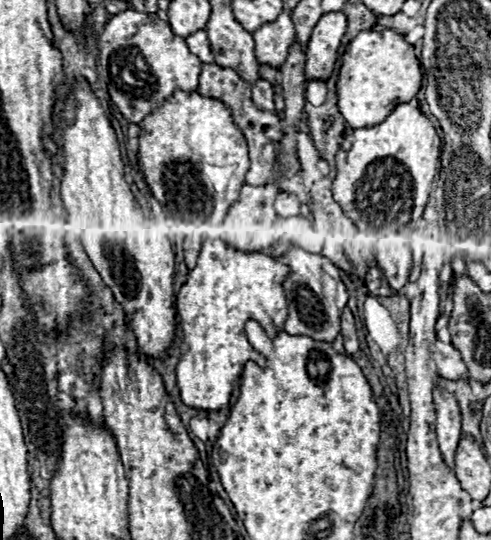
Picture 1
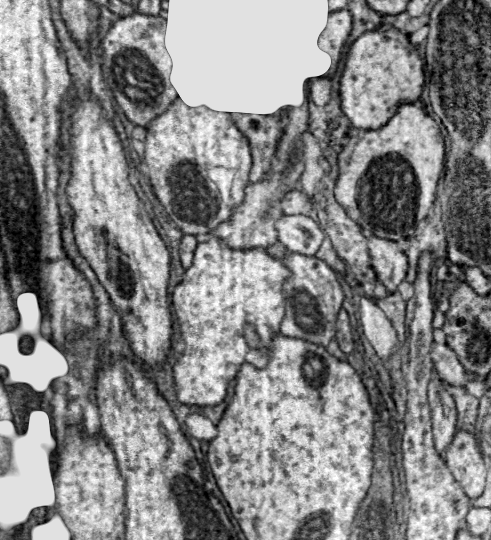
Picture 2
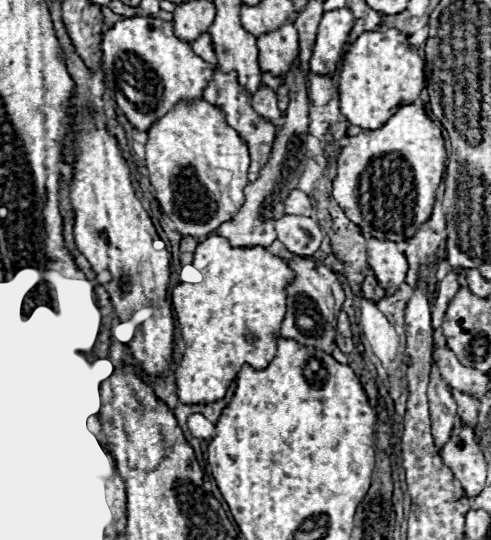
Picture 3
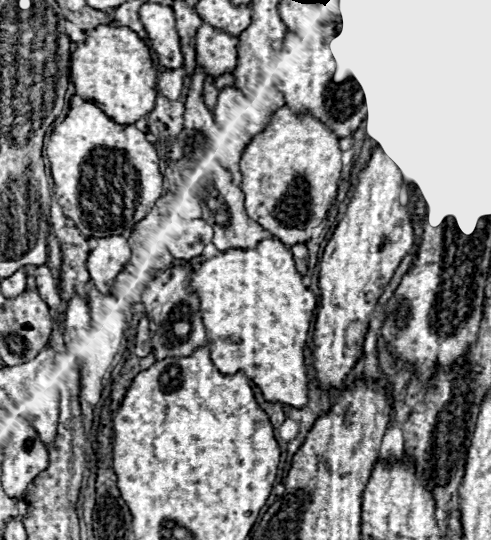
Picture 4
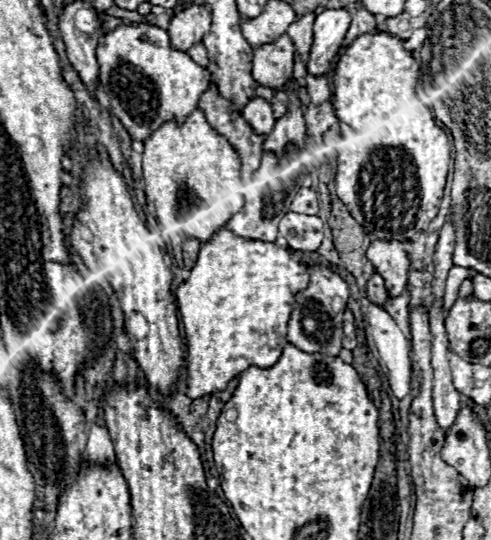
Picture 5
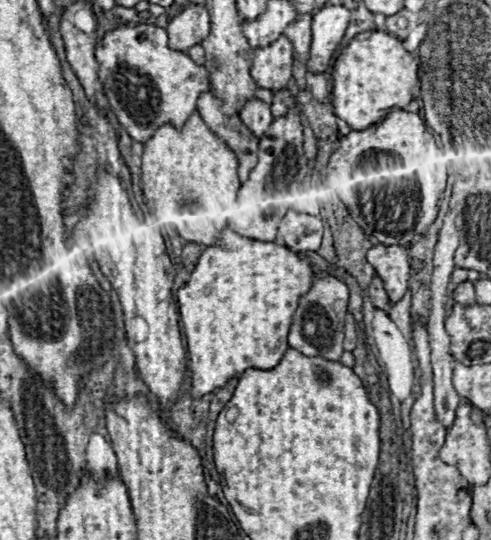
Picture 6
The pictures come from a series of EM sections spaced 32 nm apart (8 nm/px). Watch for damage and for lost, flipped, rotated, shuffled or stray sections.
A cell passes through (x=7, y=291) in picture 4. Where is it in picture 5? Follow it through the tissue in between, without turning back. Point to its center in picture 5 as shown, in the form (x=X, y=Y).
(x=486, y=290)

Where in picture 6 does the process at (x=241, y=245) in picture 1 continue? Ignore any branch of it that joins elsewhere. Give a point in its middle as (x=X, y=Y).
(x=282, y=166)

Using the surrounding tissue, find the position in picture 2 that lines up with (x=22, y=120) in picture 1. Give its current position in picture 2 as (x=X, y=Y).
(x=26, y=120)

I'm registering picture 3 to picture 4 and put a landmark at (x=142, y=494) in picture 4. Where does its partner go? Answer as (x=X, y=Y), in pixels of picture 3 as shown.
(x=345, y=490)

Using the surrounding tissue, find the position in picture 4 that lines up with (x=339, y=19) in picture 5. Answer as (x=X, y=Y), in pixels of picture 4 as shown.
(x=149, y=12)

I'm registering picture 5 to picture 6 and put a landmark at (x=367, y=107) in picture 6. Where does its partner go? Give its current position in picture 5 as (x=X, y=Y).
(x=368, y=109)

